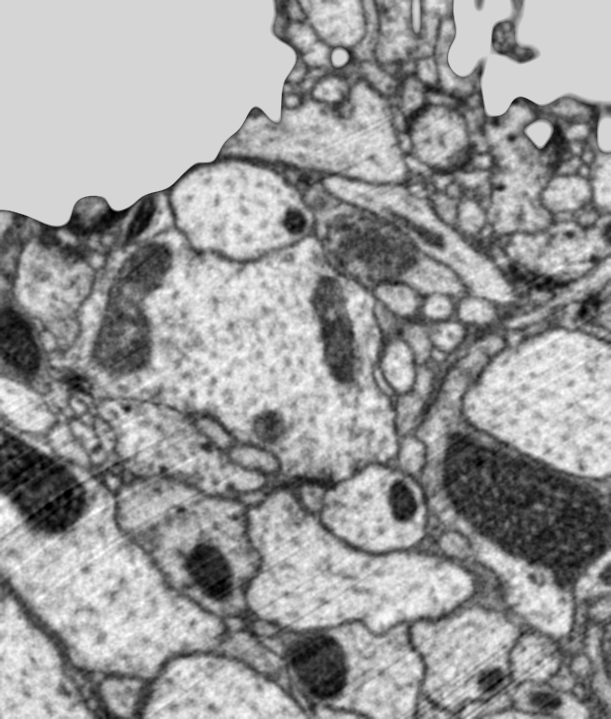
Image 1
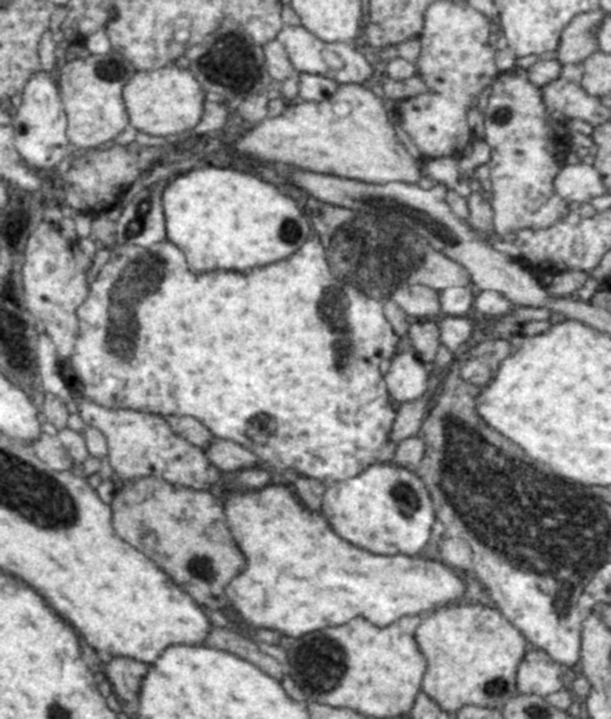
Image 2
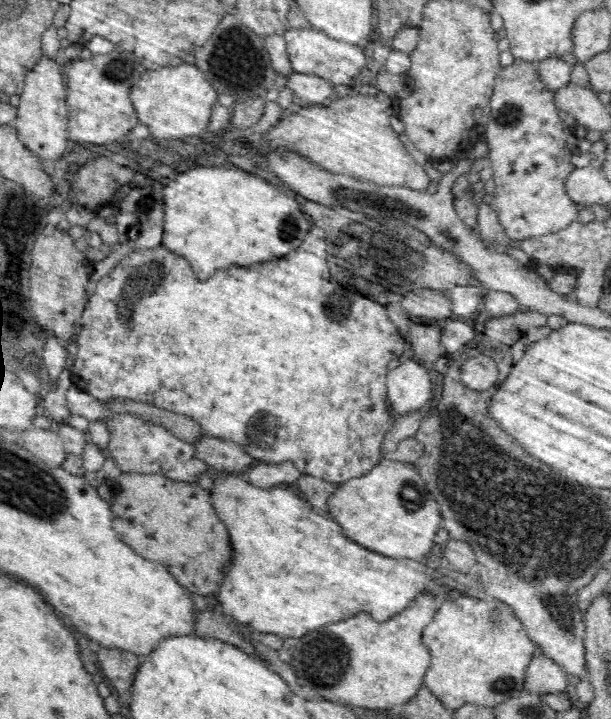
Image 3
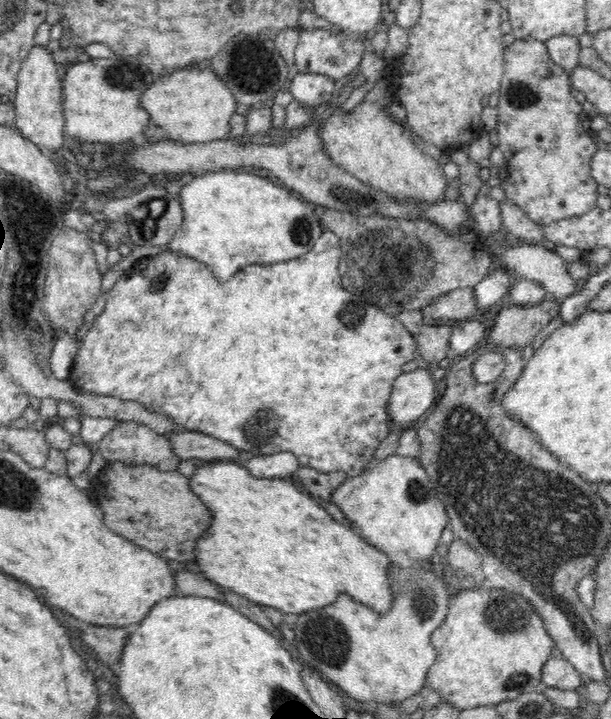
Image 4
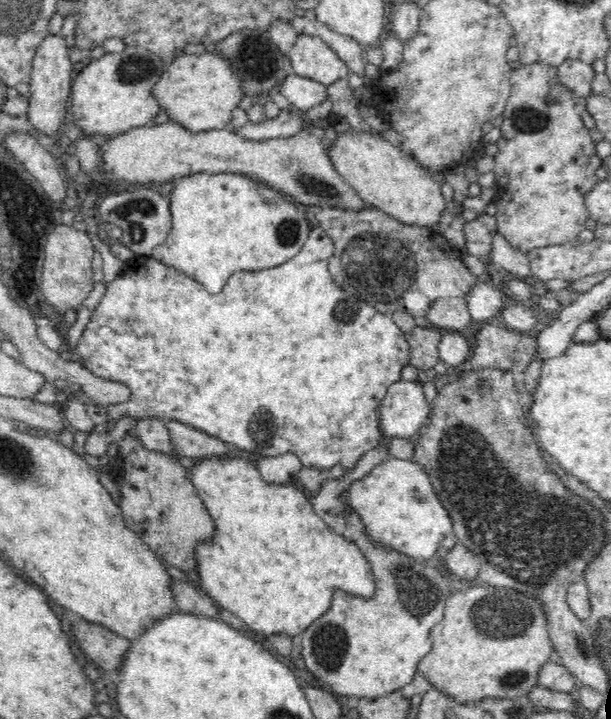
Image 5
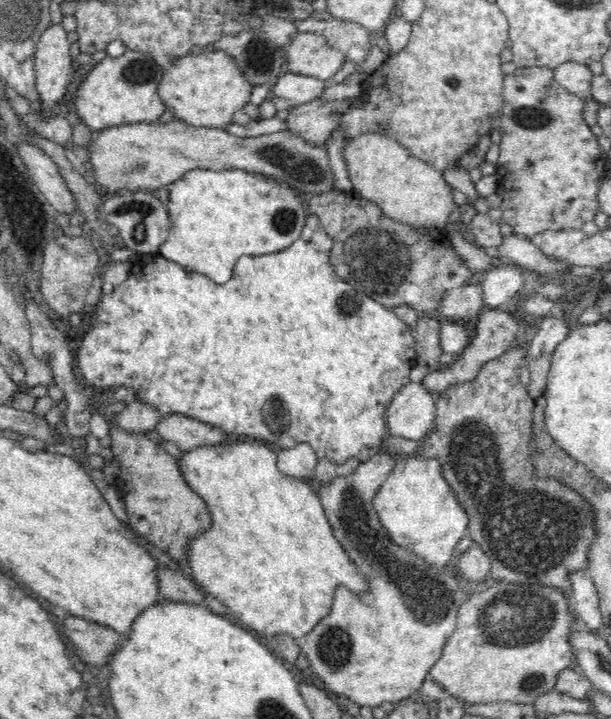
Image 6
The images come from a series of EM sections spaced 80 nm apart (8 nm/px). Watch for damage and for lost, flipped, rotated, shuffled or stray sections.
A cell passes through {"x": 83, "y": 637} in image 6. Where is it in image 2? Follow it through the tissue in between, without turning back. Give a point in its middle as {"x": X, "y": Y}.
{"x": 125, "y": 674}

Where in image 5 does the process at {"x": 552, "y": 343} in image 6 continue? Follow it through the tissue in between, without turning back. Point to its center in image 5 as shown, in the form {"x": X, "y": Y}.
{"x": 553, "y": 342}

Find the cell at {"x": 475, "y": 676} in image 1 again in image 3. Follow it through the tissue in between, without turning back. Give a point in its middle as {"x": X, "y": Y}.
{"x": 479, "y": 653}

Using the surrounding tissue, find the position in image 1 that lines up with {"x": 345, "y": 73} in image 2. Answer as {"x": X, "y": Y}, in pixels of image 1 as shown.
{"x": 358, "y": 80}

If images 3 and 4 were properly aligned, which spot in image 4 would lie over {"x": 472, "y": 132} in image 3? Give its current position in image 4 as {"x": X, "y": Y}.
{"x": 476, "y": 115}

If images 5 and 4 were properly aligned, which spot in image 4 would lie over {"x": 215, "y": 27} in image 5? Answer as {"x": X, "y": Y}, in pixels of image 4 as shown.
{"x": 218, "y": 39}

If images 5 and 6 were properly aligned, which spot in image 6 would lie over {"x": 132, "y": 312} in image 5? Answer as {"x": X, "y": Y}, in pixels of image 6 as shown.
{"x": 133, "y": 311}

